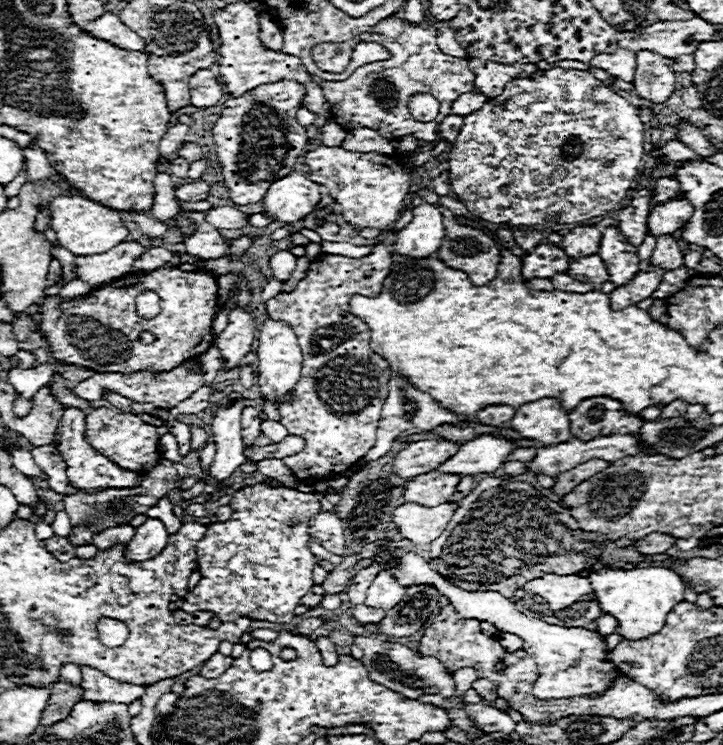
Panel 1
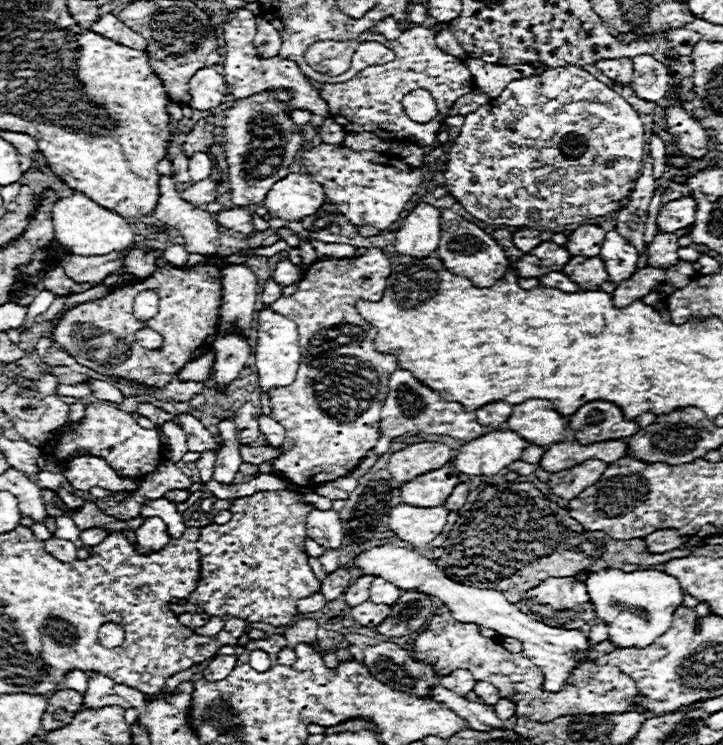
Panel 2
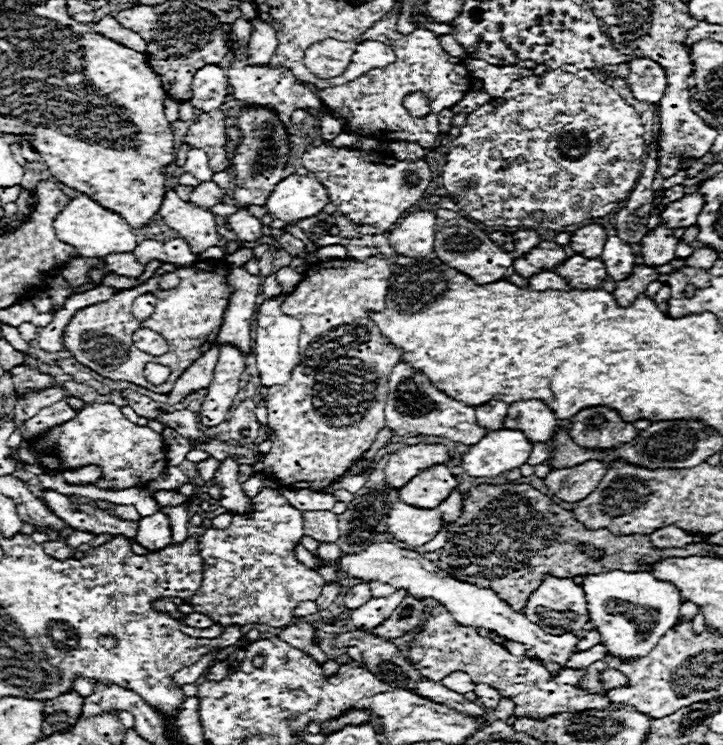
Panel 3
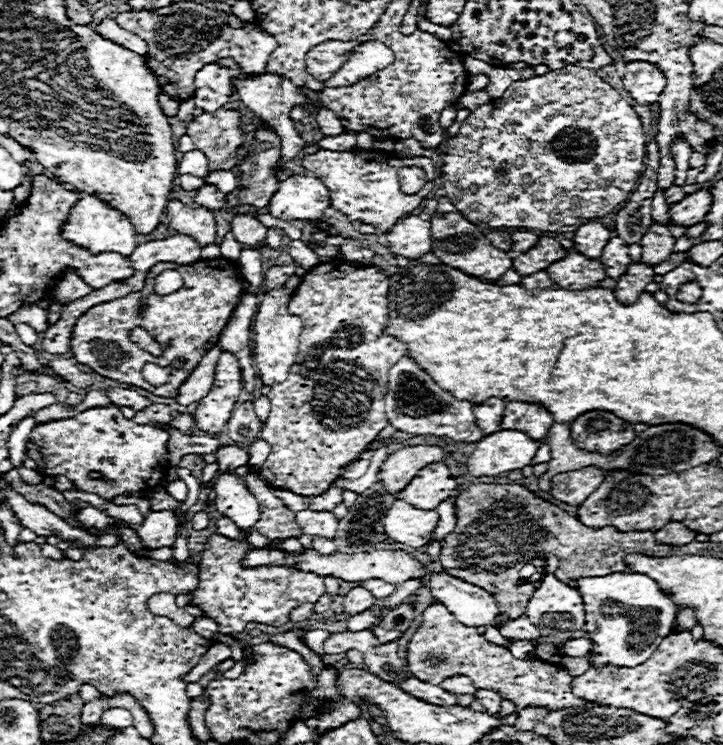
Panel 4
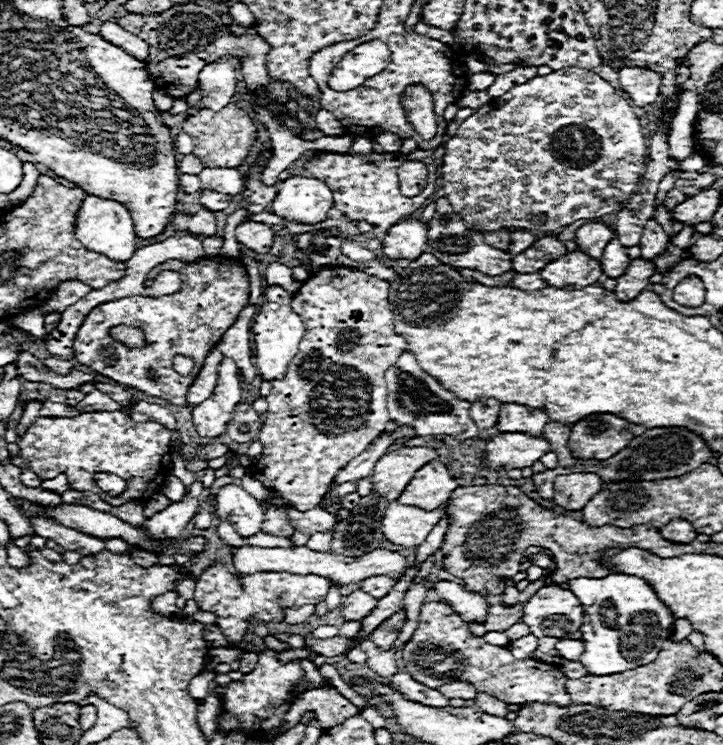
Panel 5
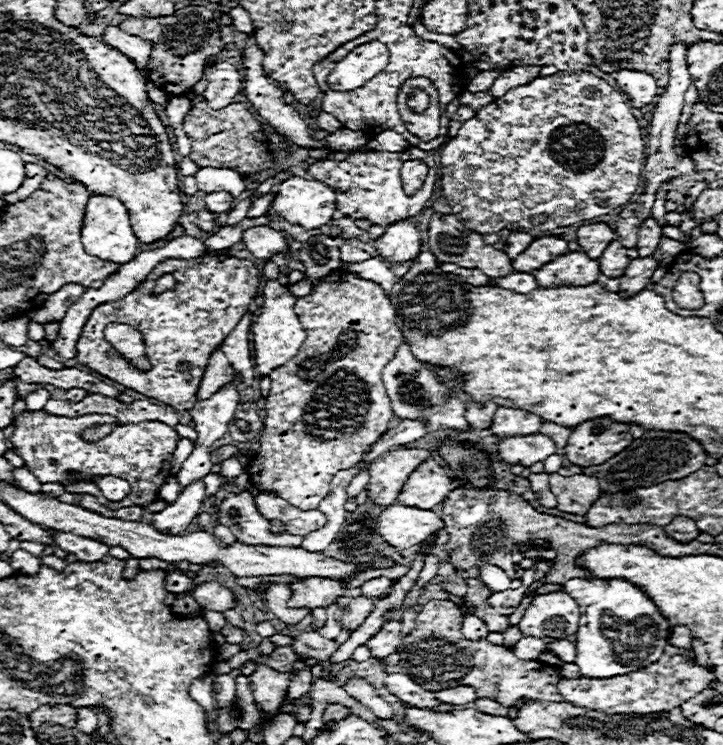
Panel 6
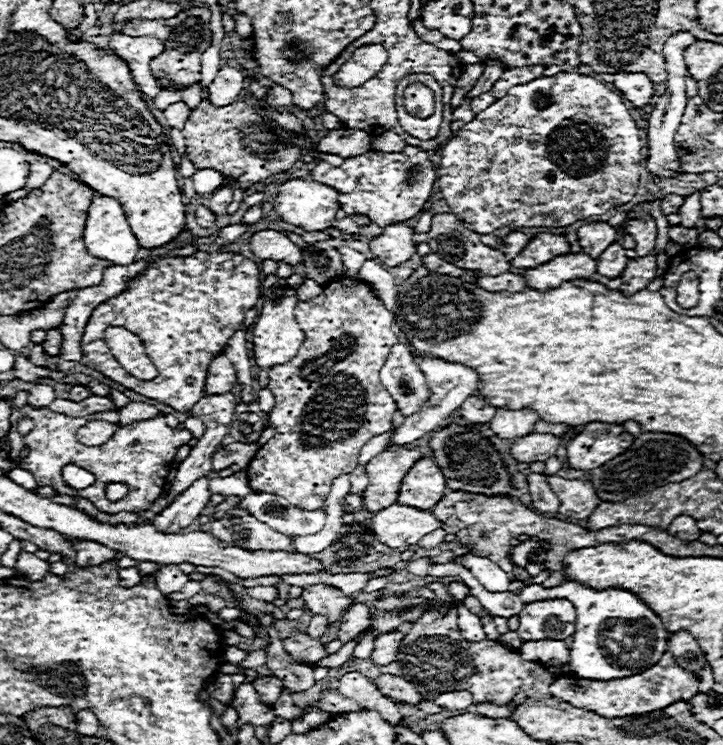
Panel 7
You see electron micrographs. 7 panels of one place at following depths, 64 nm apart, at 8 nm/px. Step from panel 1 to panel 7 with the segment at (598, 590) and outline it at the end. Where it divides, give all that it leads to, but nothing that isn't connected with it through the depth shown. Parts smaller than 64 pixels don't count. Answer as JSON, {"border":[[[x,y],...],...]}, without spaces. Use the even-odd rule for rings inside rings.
{"border":[[[572,582],[554,586],[554,588],[544,588],[544,586],[534,584],[534,586],[524,588],[520,598],[524,604],[548,600],[548,598],[568,598],[574,604],[576,632],[572,634],[568,666],[576,678],[614,680],[614,678],[626,678],[632,674],[640,674],[644,672],[644,668],[654,666],[666,652],[668,632],[664,630],[662,620],[628,590],[610,588],[610,590],[594,592],[590,588],[572,584]],[[600,628],[620,628],[620,668],[616,668],[616,664],[608,664],[608,652],[604,652],[604,646],[600,644]]]}

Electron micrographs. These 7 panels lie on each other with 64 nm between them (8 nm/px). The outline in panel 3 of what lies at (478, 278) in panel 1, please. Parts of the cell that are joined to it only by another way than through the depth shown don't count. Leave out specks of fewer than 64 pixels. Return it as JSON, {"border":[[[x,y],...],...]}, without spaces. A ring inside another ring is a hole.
{"border":[[[436,210],[436,240],[434,240],[434,254],[448,264],[450,268],[456,268],[458,272],[464,272],[466,276],[472,276],[478,284],[492,284],[496,280],[502,280],[504,276],[512,274],[512,258],[508,252],[504,252],[500,246],[496,246],[486,232],[478,230],[480,226],[474,222],[468,222],[458,212],[452,210]]]}

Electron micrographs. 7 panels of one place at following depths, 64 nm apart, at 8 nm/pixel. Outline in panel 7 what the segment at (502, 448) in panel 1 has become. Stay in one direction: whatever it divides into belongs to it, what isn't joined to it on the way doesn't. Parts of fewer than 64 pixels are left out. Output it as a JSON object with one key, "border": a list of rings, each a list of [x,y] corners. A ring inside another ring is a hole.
{"border":[[[528,434],[512,444],[512,456],[518,462],[546,462],[556,454],[560,442],[560,436],[554,434]]]}

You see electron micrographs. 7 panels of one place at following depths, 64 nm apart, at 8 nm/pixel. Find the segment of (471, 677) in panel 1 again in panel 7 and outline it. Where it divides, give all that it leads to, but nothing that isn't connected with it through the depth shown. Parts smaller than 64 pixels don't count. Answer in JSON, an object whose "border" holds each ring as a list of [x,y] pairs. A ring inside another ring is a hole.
{"border":[[[464,690],[444,692],[444,694],[438,694],[438,696],[434,698],[434,704],[438,704],[438,706],[444,708],[444,710],[462,712],[462,710],[466,710],[466,708],[472,704],[472,694],[470,694],[470,692],[464,692]]]}

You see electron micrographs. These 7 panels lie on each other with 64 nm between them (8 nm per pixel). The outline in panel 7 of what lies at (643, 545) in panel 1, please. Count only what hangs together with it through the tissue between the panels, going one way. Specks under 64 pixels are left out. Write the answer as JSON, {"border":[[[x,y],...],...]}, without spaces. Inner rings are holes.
{"border":[[[678,516],[670,526],[668,532],[672,532],[672,536],[680,536],[680,540],[698,540],[702,536],[702,530],[696,526],[696,520],[692,516]]]}

